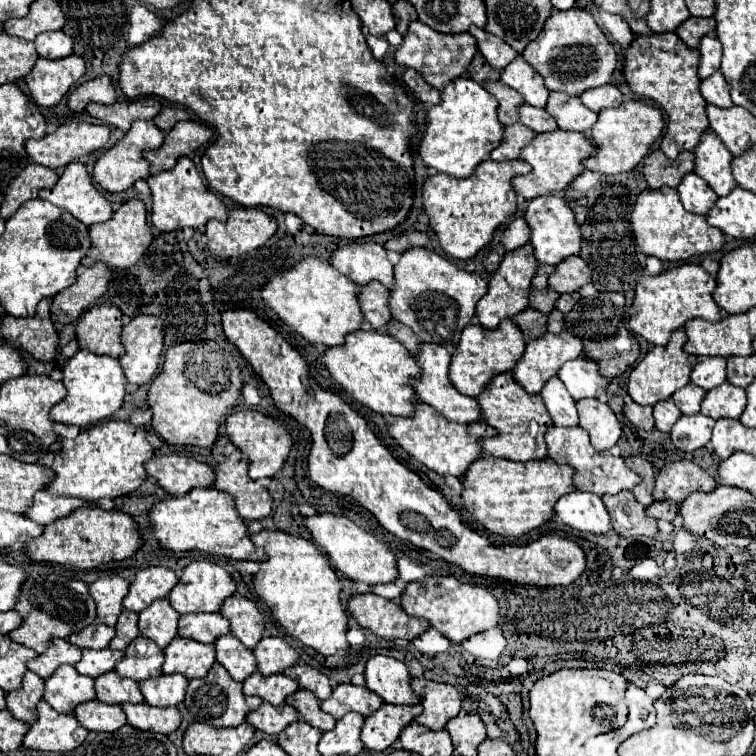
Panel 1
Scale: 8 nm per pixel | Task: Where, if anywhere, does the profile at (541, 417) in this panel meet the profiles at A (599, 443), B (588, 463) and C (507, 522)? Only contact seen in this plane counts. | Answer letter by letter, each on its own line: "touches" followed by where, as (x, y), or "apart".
A: apart
B: touches (546, 441)
C: touches (514, 460)

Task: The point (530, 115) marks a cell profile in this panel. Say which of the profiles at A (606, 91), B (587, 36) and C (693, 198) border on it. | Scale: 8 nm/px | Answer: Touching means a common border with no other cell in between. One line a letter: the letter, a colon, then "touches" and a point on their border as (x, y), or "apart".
A: apart
B: apart
C: apart

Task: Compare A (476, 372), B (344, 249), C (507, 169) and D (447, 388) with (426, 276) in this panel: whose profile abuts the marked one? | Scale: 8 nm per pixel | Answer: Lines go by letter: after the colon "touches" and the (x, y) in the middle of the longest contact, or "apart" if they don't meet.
A: touches (461, 334)
B: touches (393, 278)
C: touches (450, 258)
D: touches (437, 344)

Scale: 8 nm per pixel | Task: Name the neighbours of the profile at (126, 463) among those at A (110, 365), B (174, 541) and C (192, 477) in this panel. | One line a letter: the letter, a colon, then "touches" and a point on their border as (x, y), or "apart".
A: touches (96, 423)
B: apart
C: touches (146, 463)

